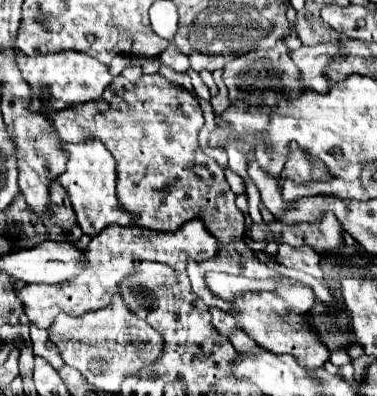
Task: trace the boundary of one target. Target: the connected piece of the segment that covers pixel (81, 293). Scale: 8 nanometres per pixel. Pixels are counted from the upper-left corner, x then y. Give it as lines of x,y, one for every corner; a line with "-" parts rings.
200,218
188,220
176,232
158,232
158,230
146,230
140,226
108,226
98,236
94,236
92,242
88,244
88,266
82,274
78,274
76,278
72,278
68,282
59,284
28,284
26,288
22,288
18,292
18,298
22,300
28,320
38,324
40,328
48,328
60,312
68,312
68,316
80,316
80,314
84,314
84,310
96,310
96,306
110,304
112,296
118,294
118,290
120,290
122,278
136,272
136,266
134,266
136,262
160,262
160,264
170,266
176,274
180,274
186,270
188,258
200,262
204,258
216,258
216,256
218,256
218,240
210,234
210,230
204,226
204,222

